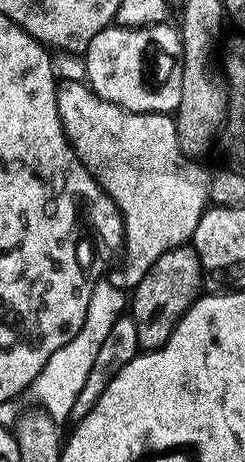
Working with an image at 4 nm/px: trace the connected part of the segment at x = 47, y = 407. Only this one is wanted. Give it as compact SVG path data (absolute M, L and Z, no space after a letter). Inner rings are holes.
M108 279L98 280L94 284L91 303L87 303L87 319L83 319L83 327L79 327L79 335L75 335L71 343L59 347L59 351L55 351L51 359L47 359L43 371L39 371L31 386L31 394L33 393L34 399L41 404L38 406L53 421L64 423L65 420L68 422L72 418L75 399L79 399L79 391L83 391L83 383L87 383L87 375L95 363L95 355L99 355L99 347L103 344L103 339L107 339L115 319L122 317L126 309L126 290L111 287Z

